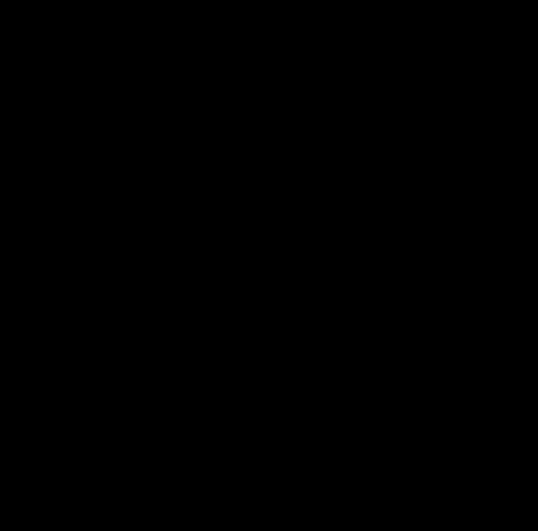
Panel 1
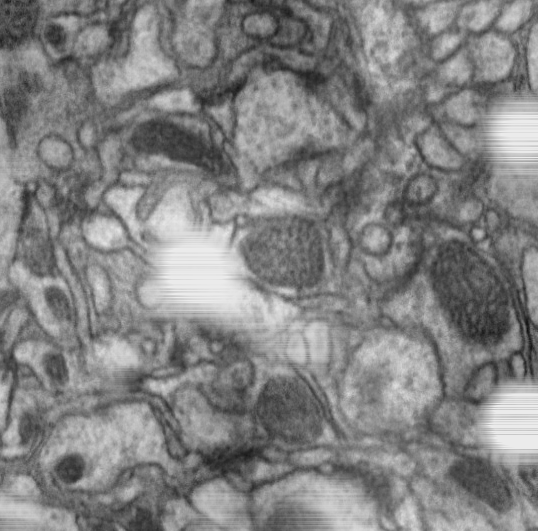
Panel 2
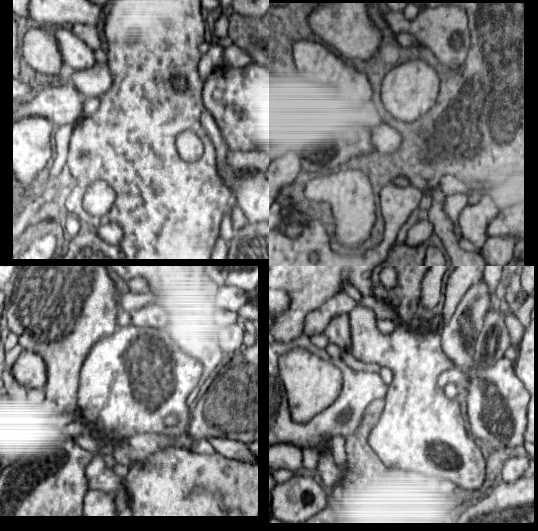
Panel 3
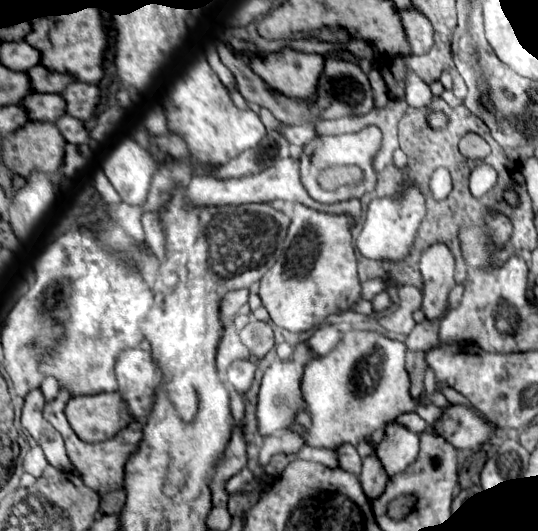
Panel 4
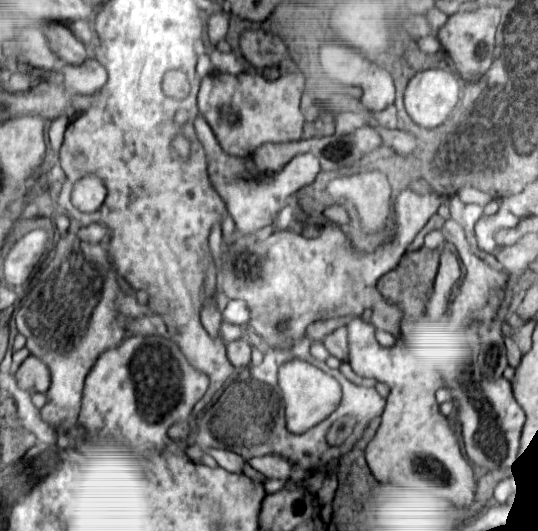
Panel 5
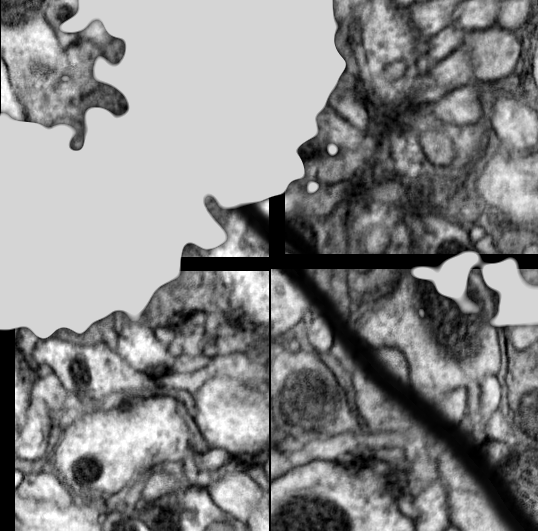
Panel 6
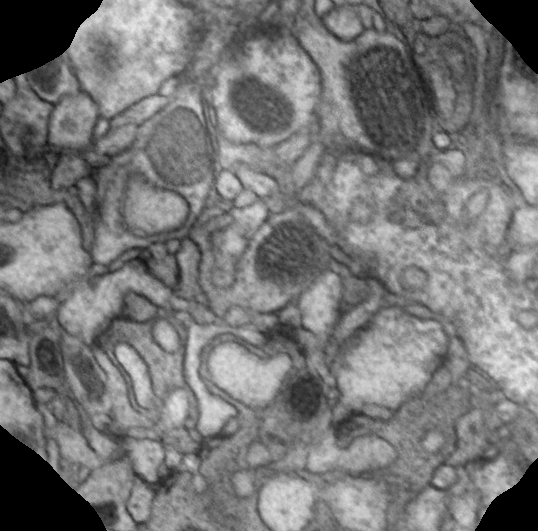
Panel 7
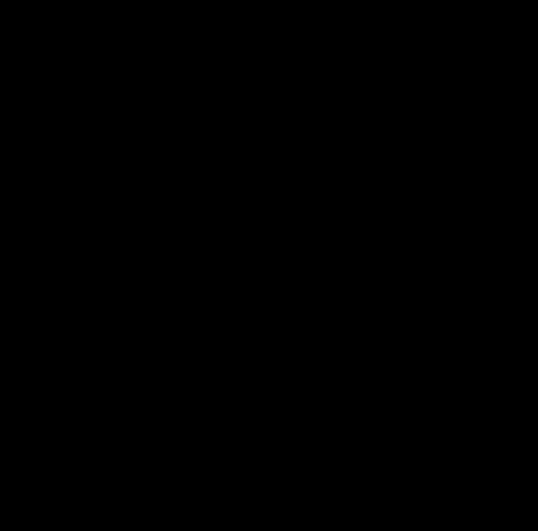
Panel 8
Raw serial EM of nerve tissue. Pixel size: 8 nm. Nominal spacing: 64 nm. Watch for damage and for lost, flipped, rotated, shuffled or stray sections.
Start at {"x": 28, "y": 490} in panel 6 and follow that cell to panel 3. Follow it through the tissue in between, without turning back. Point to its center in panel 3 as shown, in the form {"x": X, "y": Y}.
{"x": 514, "y": 469}

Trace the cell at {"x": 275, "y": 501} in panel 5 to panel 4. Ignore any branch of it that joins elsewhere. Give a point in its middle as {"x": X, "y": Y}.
{"x": 400, "y": 448}

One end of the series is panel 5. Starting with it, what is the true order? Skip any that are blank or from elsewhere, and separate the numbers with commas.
5, 3, 7, 2, 6, 4

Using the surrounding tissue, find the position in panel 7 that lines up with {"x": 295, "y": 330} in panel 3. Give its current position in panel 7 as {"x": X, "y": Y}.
{"x": 197, "y": 235}

